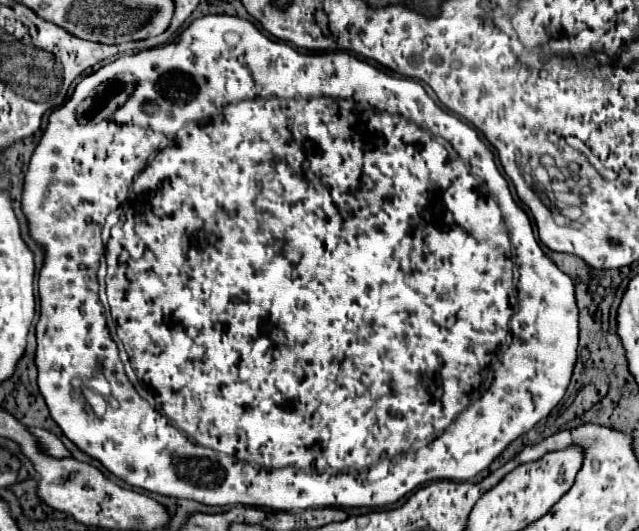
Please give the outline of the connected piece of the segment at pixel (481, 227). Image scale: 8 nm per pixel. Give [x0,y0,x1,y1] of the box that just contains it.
[21,16,579,513]

